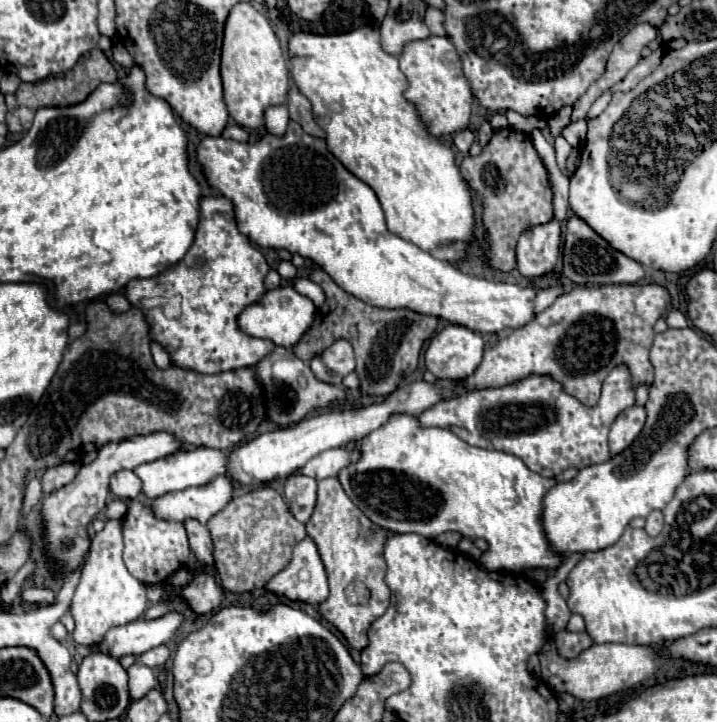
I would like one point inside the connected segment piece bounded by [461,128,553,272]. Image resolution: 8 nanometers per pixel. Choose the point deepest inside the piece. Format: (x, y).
(509, 167)

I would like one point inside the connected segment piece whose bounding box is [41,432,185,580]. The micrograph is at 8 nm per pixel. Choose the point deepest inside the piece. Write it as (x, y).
(66, 514)

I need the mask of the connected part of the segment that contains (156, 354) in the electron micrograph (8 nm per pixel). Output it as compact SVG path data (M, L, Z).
M151 342L151 352L153 352L153 360L155 360L155 364L159 366L159 368L167 368L169 364L171 364L171 358L169 358L169 354L163 350L163 346L159 344L159 342Z

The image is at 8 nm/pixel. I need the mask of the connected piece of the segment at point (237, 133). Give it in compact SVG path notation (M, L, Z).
M227 126L221 136L225 136L225 140L247 140L247 132L241 126Z

